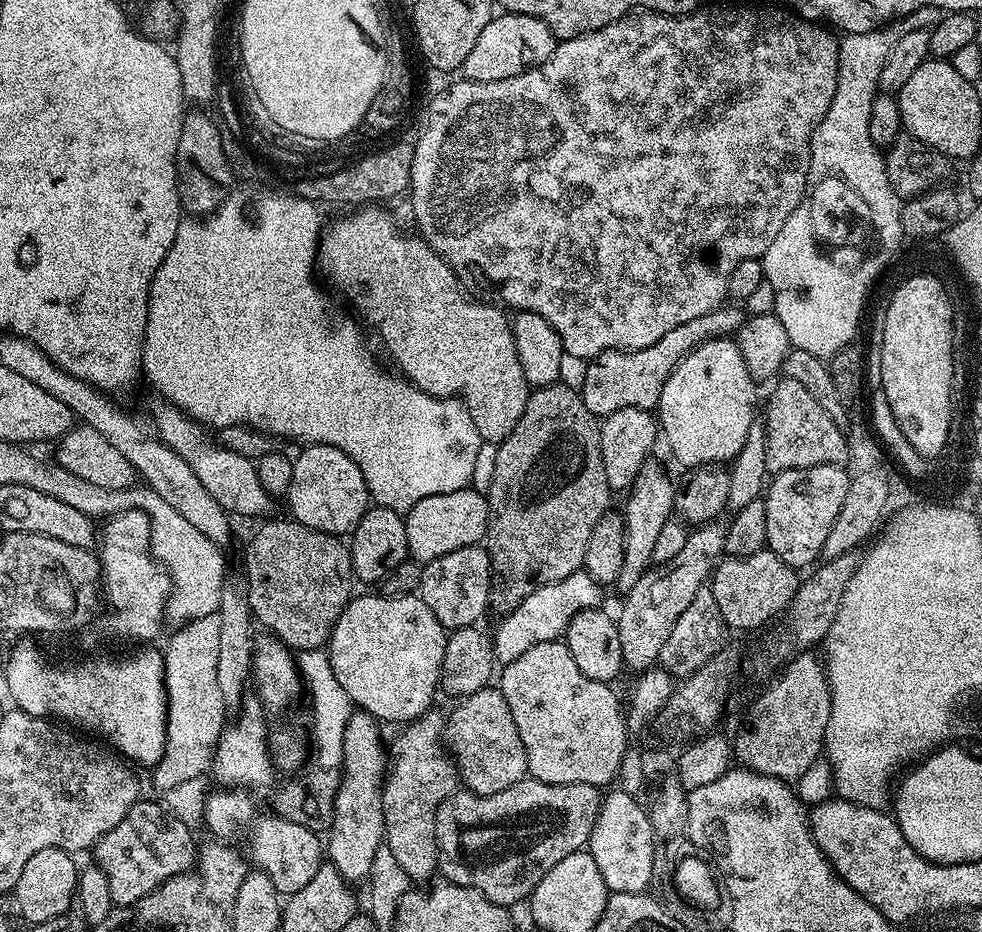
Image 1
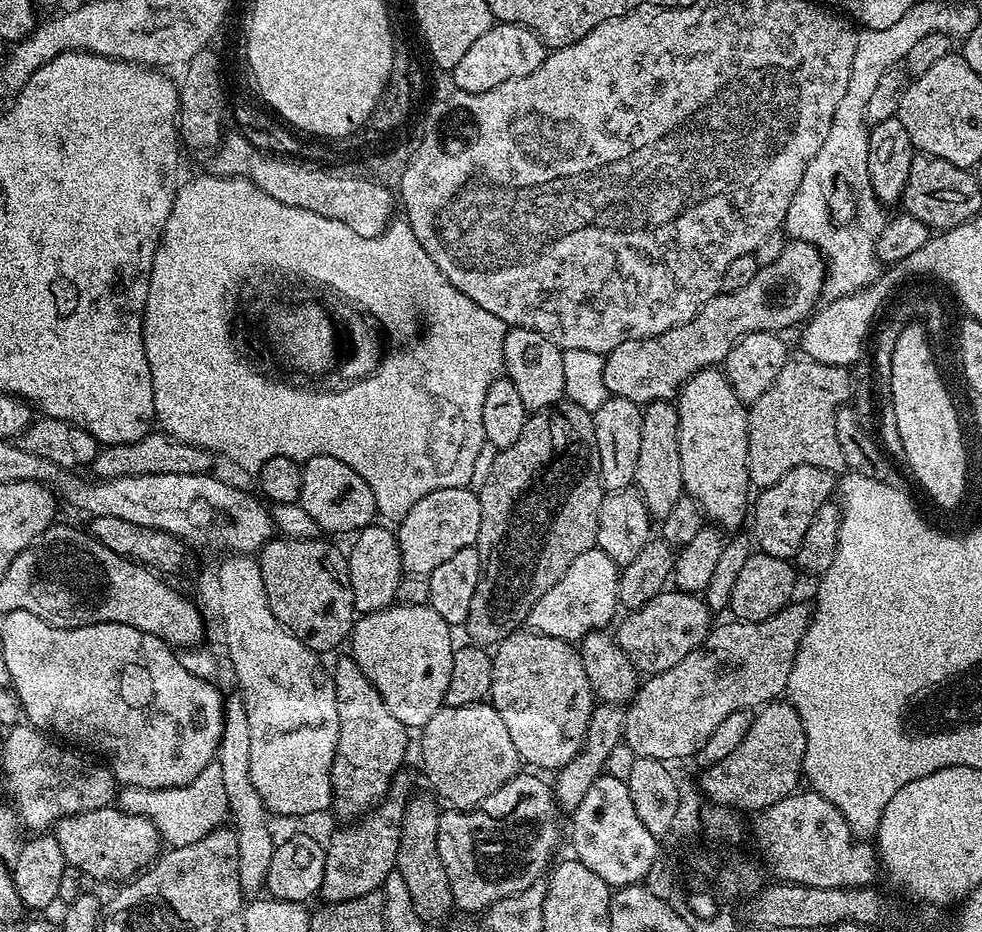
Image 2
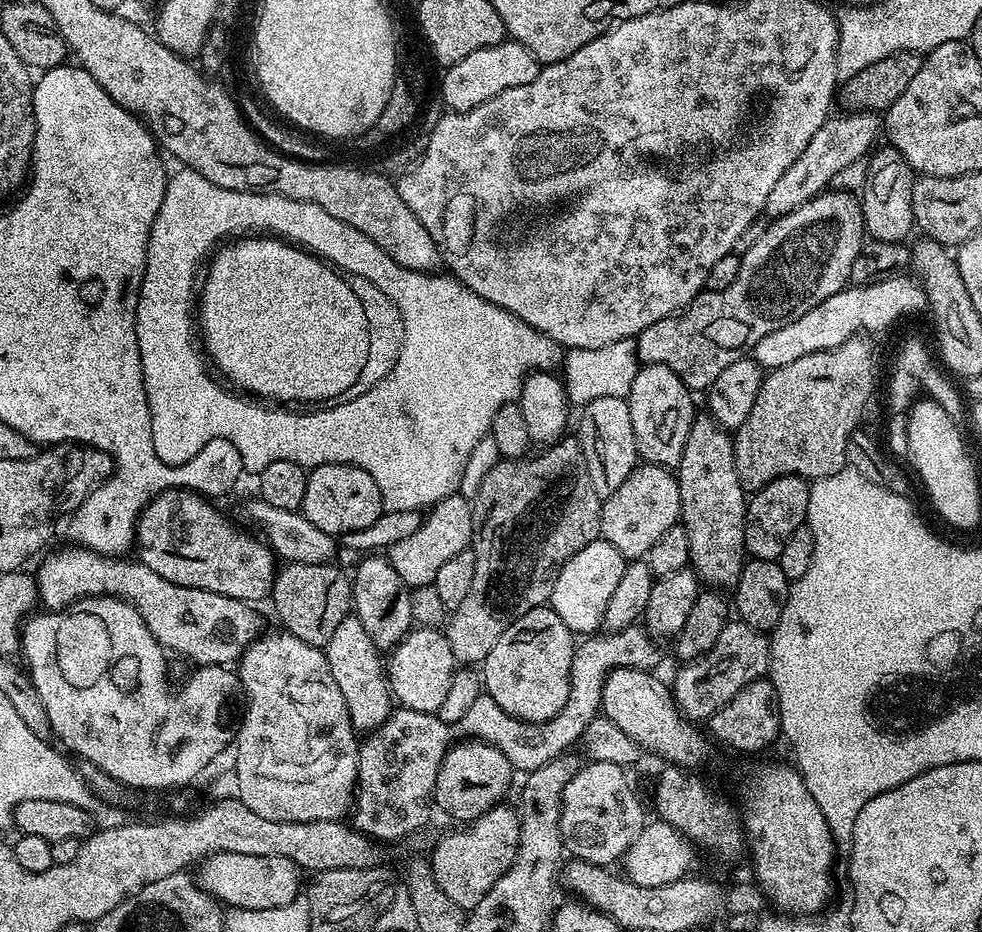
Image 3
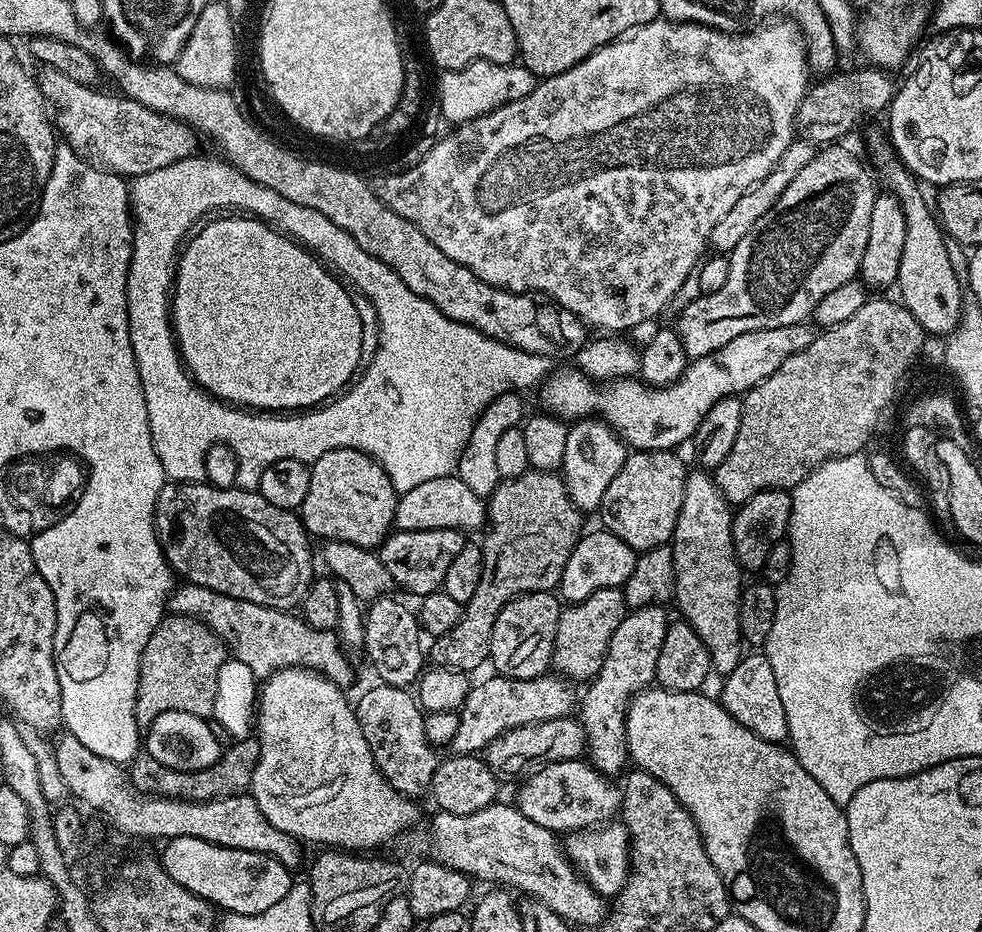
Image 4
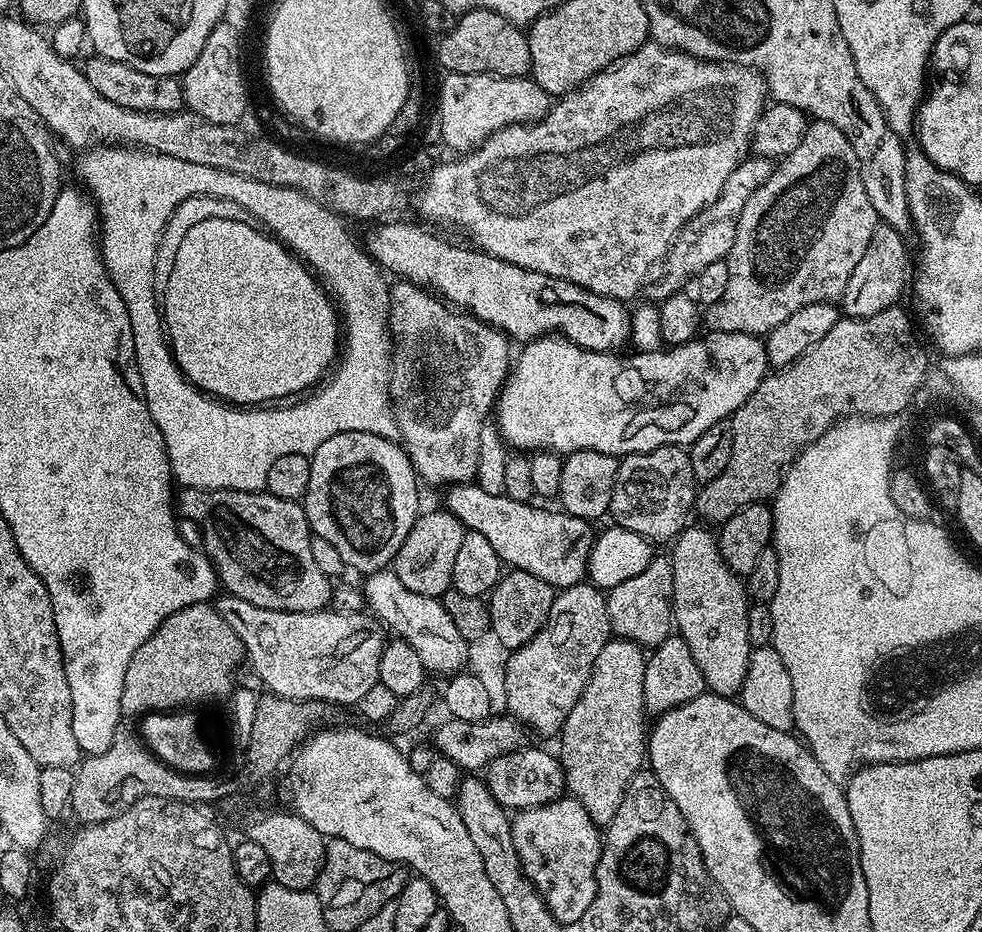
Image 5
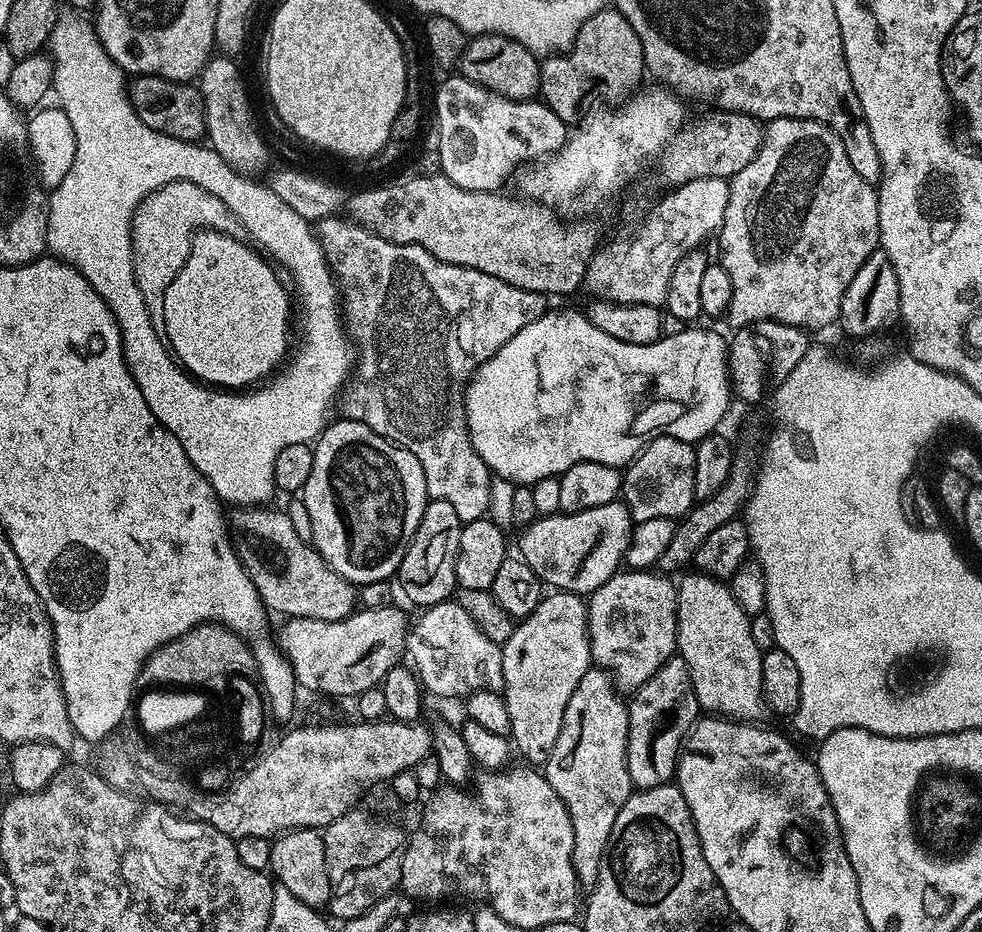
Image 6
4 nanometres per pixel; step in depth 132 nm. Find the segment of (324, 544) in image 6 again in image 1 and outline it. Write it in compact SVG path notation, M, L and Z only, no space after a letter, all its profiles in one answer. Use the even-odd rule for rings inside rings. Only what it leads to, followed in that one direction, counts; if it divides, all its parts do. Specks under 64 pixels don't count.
M310 444L299 450L301 452L295 453L292 462L294 475L290 477L290 490L286 497L288 508L292 511L289 512L291 519L302 526L328 532L331 536L343 537L351 533L370 507L362 470L358 470L352 459L334 446Z

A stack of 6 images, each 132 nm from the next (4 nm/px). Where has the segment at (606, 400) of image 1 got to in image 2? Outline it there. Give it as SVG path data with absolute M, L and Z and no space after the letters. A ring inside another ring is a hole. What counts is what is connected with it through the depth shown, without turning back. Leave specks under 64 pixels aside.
M789 239L787 243L788 245L769 264L761 263L758 274L754 274L754 279L747 286L742 286L742 290L721 292L719 296L706 302L706 306L702 306L698 314L690 318L690 322L674 326L662 334L645 340L631 340L622 342L622 346L614 346L614 350L603 357L604 384L608 395L626 398L641 406L647 406L656 400L672 400L691 376L707 368L723 365L732 347L746 334L755 332L780 334L785 331L783 328L792 328L796 323L799 325L817 307L816 299L821 299L826 261L810 242Z

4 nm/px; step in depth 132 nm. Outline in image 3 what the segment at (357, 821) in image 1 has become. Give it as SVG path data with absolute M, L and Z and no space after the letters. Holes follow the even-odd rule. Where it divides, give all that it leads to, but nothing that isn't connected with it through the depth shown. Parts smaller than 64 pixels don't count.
M355 614L342 620L333 637L324 647L330 674L346 699L347 712L350 714L353 728L358 732L369 732L382 724L389 716L394 704L391 688L388 685L387 673L380 652L374 646L363 624Z

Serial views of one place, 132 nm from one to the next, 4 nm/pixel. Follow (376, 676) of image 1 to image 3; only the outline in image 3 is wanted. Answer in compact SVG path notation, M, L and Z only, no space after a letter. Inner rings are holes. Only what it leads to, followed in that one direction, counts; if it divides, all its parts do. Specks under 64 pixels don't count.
M413 627L412 631L391 649L389 656L392 657L387 657L386 673L395 703L410 710L439 713L442 701L450 691L450 678L458 667L447 635L440 628Z

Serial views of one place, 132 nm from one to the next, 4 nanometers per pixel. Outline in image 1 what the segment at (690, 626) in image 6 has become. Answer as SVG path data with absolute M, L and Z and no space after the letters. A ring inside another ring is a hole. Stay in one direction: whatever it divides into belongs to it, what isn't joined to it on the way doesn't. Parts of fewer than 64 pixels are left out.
M732 338L708 340L682 362L666 378L666 386L662 386L662 394L658 405L658 428L668 439L668 448L672 456L685 469L691 470L701 466L724 466L735 460L746 442L746 434L750 434L750 426L754 419L752 411L756 408L757 381L753 380L750 370L746 370L746 362L742 362L739 343Z

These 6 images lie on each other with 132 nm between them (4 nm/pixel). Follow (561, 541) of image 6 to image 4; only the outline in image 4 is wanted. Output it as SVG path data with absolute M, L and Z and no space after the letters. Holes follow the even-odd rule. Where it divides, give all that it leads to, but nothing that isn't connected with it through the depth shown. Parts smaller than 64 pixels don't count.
M455 474L446 478L433 478L430 482L414 486L414 490L406 490L397 499L394 524L402 532L459 528L461 532L471 534L475 528L485 527L486 500L474 494L474 490L470 490L470 486L466 486L466 482L462 482Z

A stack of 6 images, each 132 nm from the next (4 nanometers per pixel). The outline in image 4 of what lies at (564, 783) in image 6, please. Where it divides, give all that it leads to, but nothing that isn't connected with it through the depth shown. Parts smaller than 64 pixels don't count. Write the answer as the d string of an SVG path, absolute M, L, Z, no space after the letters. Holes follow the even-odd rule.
M647 604L644 608L634 608L625 614L622 622L618 622L618 630L614 630L614 634L610 638L606 658L602 662L602 670L598 670L598 674L592 677L587 685L588 693L585 696L583 693L582 703L578 708L578 719L584 728L586 756L592 767L597 768L605 776L615 777L616 772L623 773L629 767L626 712L632 697L636 693L644 691L655 681L658 654L662 651L662 642L666 639L666 630L670 623L670 615L668 616L668 612L664 608L667 607L660 604Z

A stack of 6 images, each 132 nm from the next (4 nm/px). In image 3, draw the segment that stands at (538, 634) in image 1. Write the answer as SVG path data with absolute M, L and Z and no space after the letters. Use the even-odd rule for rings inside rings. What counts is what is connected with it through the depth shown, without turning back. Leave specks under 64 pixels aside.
M602 538L582 546L582 550L574 554L574 558L564 563L554 582L550 606L558 614L558 618L566 622L566 626L572 633L592 634L603 625L606 606L618 582L622 582L625 567L626 561L623 554L613 544Z

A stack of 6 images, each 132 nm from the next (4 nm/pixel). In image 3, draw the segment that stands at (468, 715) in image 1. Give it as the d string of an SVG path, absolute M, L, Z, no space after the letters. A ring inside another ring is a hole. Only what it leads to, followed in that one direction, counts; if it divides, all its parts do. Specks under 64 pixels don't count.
M469 738L457 742L449 748L442 758L442 766L436 779L435 803L448 816L460 820L456 822L471 822L479 816L485 816L491 808L497 807L500 800L508 792L512 784L514 769L512 763L494 745L479 738Z

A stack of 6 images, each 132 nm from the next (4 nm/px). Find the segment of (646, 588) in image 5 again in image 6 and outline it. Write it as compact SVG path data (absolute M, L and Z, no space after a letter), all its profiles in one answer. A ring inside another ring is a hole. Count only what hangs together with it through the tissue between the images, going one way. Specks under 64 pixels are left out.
M621 570L587 597L588 641L592 663L603 668L621 693L631 694L645 684L669 658L677 655L676 590L667 575L656 570Z

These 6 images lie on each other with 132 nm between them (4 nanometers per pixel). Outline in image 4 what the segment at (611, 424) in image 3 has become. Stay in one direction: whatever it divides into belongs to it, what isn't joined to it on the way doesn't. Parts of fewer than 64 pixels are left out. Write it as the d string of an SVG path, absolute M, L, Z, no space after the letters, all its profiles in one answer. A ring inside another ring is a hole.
M585 418L575 421L566 434L566 454L562 465L562 475L570 498L581 513L595 513L599 509L602 497L614 482L618 470L626 462L629 449L616 431L606 421L599 418Z

